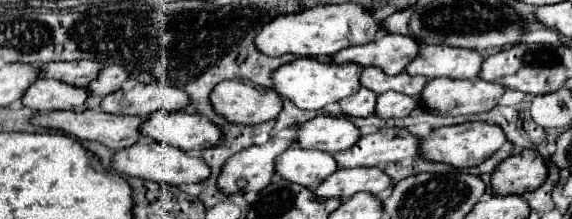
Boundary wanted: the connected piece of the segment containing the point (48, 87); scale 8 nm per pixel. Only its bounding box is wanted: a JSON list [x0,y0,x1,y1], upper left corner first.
[22,78,86,112]

